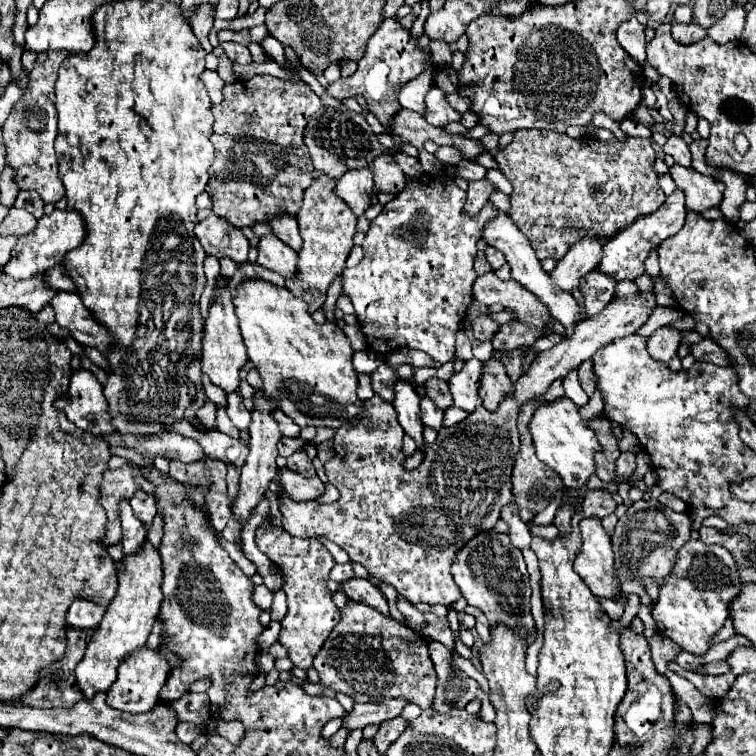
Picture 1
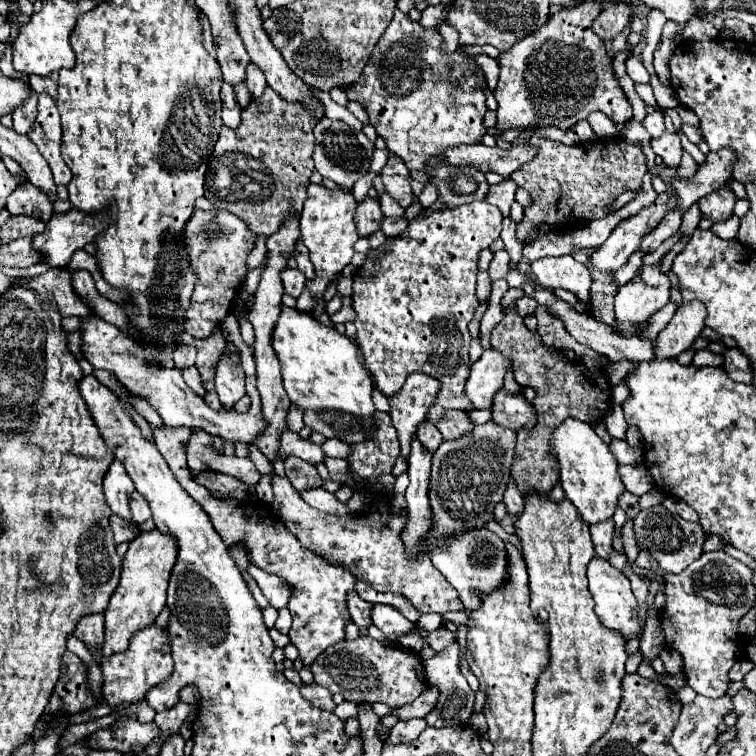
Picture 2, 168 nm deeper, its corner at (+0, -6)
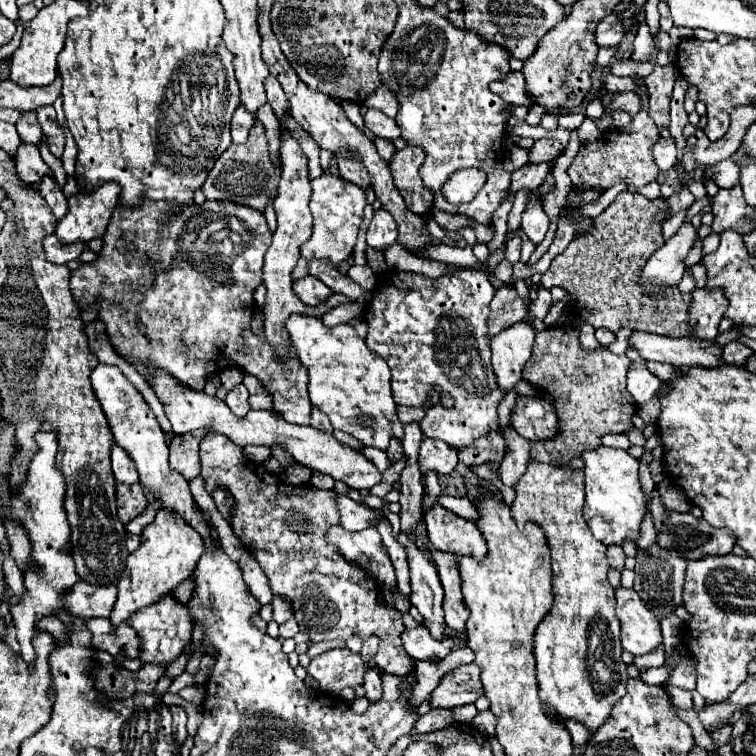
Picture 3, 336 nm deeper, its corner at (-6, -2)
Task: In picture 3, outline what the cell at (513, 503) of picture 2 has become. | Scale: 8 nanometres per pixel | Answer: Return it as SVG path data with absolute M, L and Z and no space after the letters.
M507 427L503 431L503 437L507 441L507 453L499 467L499 479L505 485L515 487L519 483L521 475L525 475L527 465L529 465L529 441L521 439L515 433L515 429L511 429L511 427Z

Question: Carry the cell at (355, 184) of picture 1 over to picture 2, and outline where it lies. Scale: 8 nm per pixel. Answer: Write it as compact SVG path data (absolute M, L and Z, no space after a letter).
M365 199L363 203L357 203L357 233L359 237L369 237L375 231L381 229L385 215L381 213L381 207L373 199Z

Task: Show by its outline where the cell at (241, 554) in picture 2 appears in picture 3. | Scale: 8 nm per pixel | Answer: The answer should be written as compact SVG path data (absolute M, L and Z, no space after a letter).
M245 553L241 559L239 559L239 565L243 569L243 579L245 583L249 585L251 593L259 599L261 605L267 605L271 603L273 599L273 593L271 593L271 587L267 583L267 577L263 575L263 569L259 567L259 563L255 561L255 557L251 553Z

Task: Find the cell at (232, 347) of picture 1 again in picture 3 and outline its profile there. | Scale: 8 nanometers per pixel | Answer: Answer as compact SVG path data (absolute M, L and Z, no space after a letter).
M243 383L235 385L235 387L227 393L225 403L231 407L231 411L233 411L237 417L247 415L247 411L249 411L249 403L247 403L247 387L245 387Z

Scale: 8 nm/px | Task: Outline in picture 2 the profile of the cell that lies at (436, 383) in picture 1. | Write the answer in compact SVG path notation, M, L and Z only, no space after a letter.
M451 411L449 415L445 415L445 419L441 419L437 429L441 431L443 439L459 439L471 435L473 427L475 425L469 421L469 417L463 411Z

